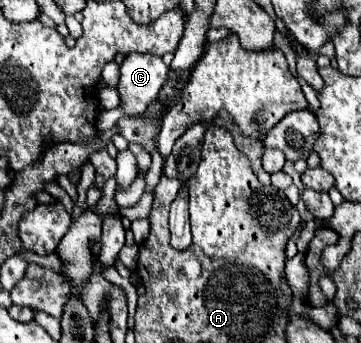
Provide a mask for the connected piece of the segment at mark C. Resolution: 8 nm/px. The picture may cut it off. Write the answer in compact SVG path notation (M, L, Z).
M128 54L120 66L118 92L128 112L146 112L168 78L168 66L152 54Z

